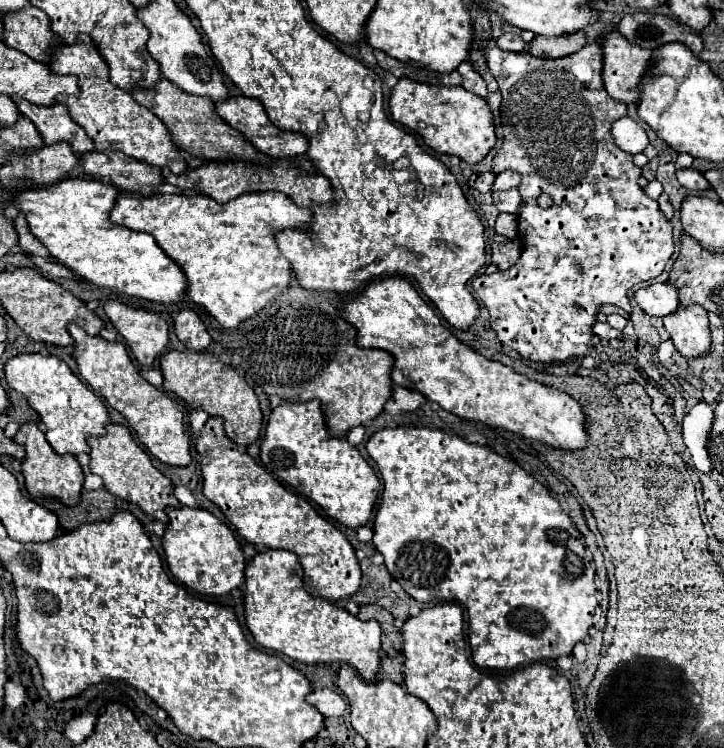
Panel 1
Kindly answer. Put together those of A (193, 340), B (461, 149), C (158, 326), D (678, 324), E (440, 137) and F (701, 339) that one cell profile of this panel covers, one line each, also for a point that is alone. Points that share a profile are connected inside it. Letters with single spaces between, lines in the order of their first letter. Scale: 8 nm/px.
A
B E
C
D F

